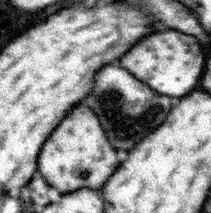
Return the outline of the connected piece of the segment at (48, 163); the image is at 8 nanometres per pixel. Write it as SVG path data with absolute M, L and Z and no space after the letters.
M85 105L75 107L63 123L51 133L49 141L43 145L43 151L39 153L37 167L45 181L55 187L59 193L77 191L81 188L95 188L99 190L101 185L116 173L119 167L119 157L111 143L105 137L103 127L97 121L97 115L87 109Z

